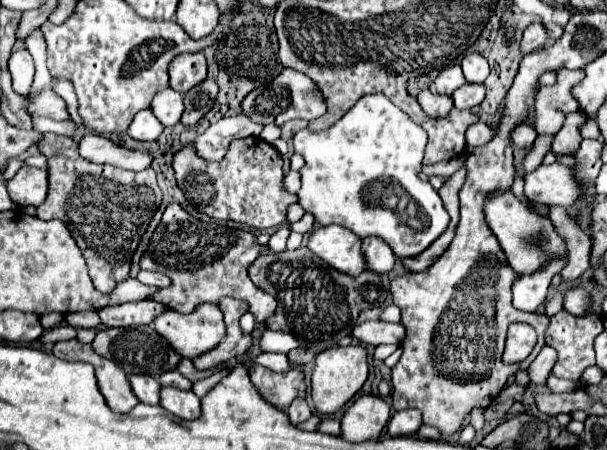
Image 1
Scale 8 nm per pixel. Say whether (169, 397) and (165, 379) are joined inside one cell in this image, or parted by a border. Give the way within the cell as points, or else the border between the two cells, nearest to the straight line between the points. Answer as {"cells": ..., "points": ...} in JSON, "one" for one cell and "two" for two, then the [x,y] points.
{"cells":"two","points":[[161,387],[172,387],[179,388],[180,390],[191,391]]}

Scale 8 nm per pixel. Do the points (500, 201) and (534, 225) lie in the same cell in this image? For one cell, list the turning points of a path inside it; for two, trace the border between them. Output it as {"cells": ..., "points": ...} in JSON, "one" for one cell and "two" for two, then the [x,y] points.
{"cells":"one","points":[[524,228]]}

